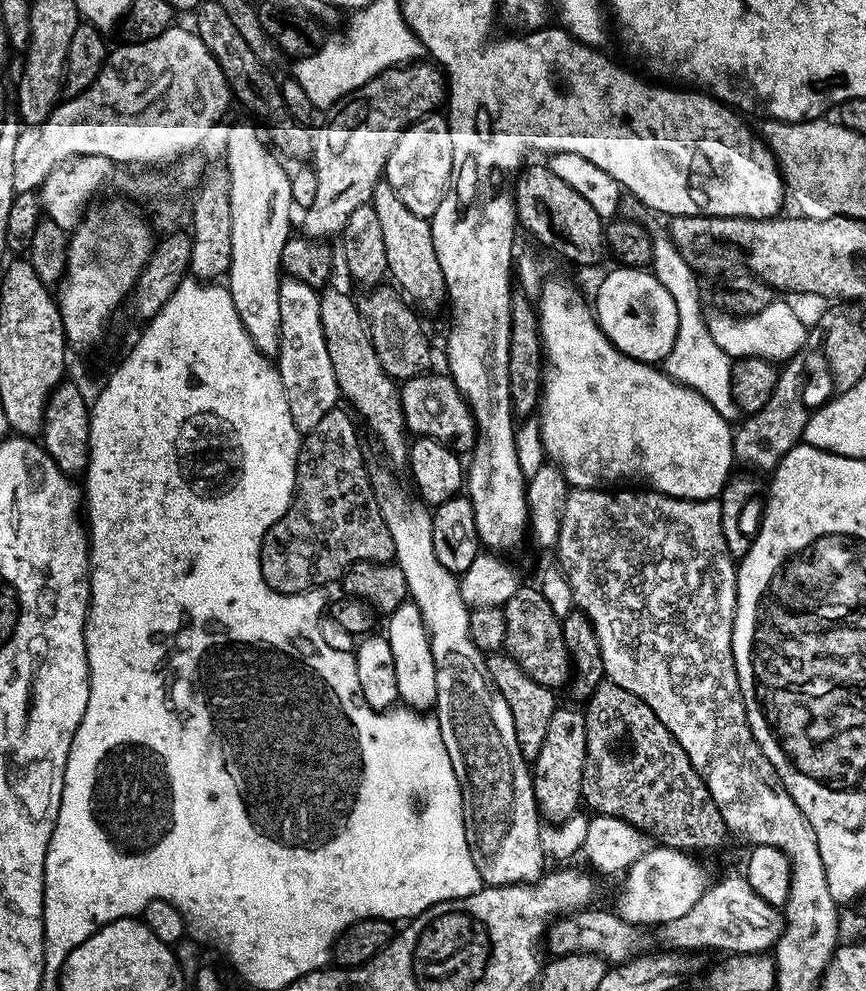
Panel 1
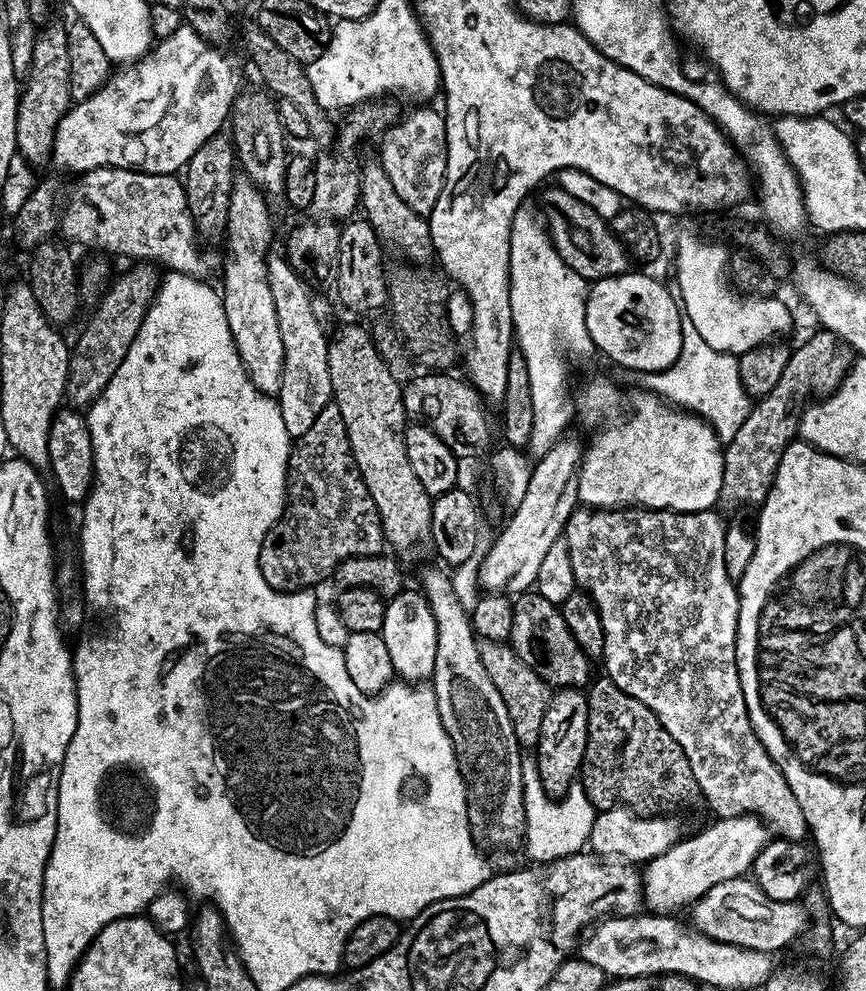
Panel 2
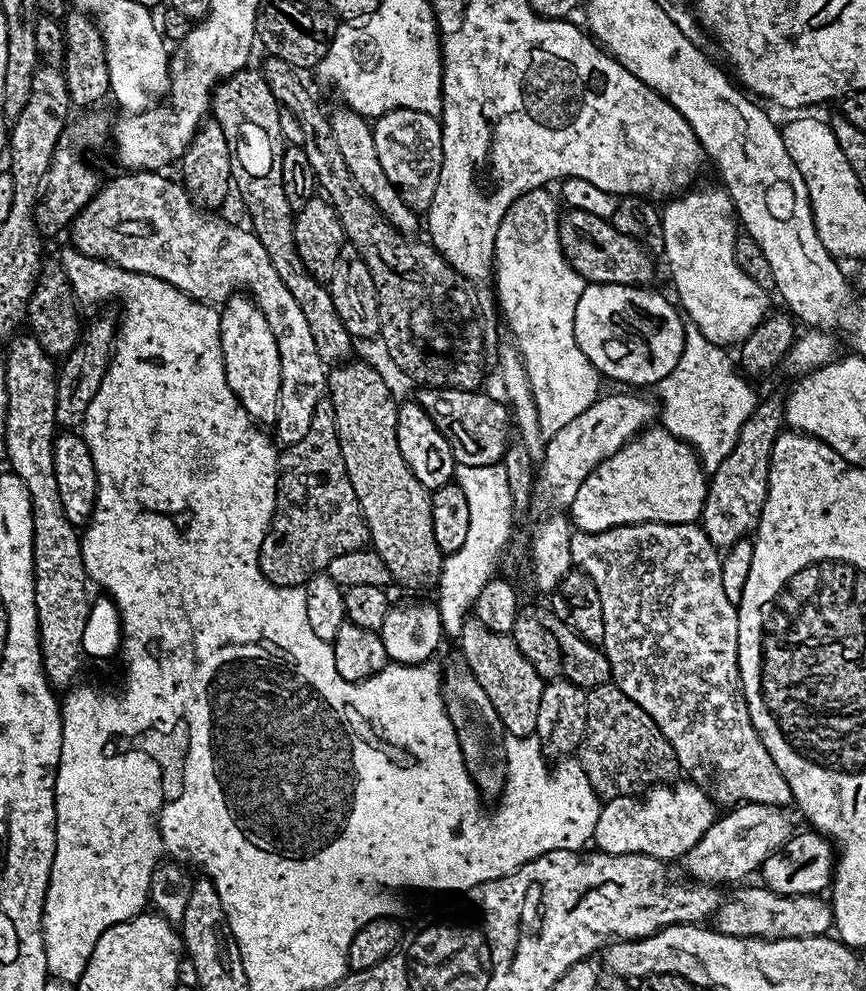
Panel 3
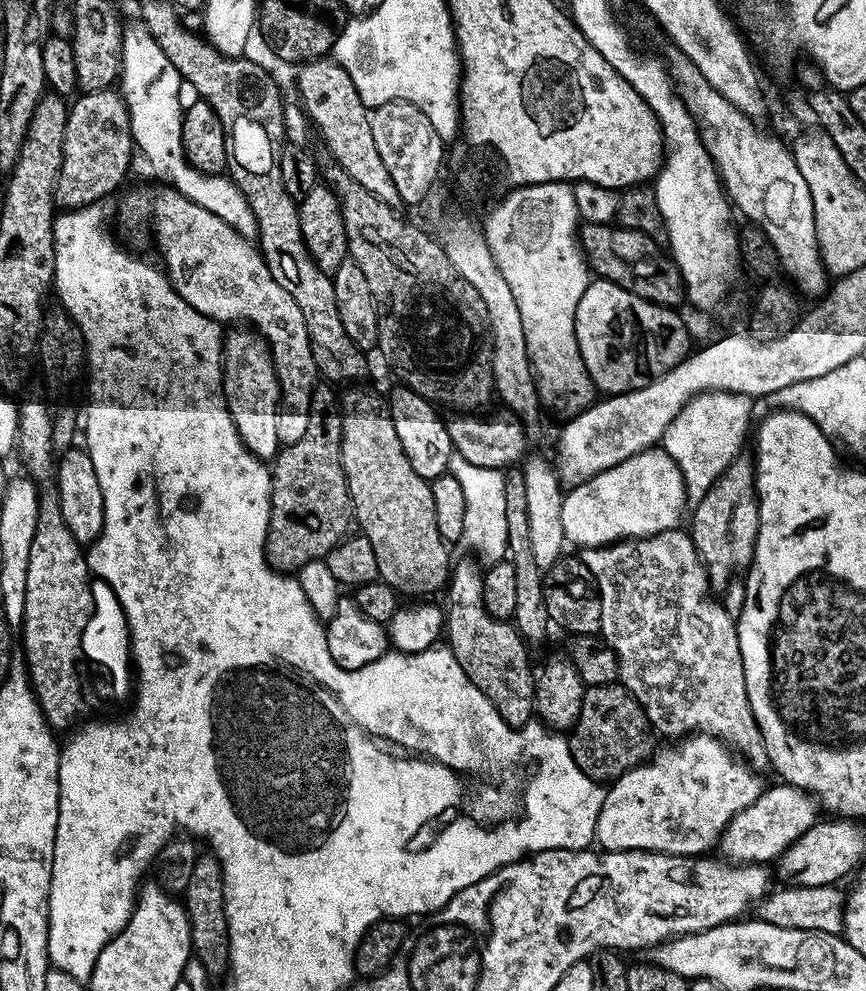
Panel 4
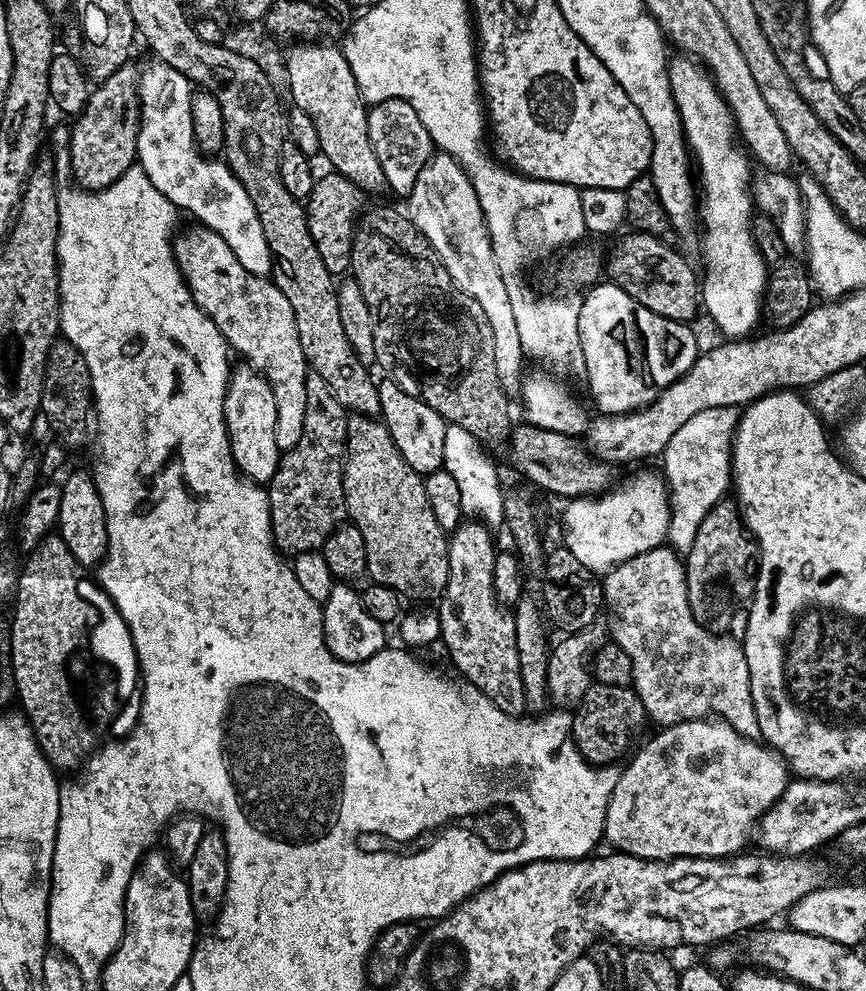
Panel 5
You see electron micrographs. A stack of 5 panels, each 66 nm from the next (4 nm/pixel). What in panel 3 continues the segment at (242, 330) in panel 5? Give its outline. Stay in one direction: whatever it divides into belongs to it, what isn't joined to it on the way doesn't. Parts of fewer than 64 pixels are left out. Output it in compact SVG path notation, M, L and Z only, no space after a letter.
M128 170L123 174L125 176L116 176L109 184L108 181L101 183L96 197L72 221L71 243L77 251L94 256L97 260L107 260L128 272L140 272L143 276L165 280L170 286L203 304L223 305L241 290L251 296L266 314L266 322L270 322L270 330L274 330L274 338L278 342L280 406L276 410L275 439L284 446L302 442L302 438L306 438L306 433L310 431L310 418L314 418L318 402L325 399L328 372L325 360L318 354L318 346L314 346L314 334L310 334L306 314L302 314L302 306L298 306L294 294L278 276L274 262L270 262L270 254L266 254L266 246L262 246L255 232L247 227L239 228L228 220L219 220L216 217L219 215L211 211L197 208L188 197L188 189L183 183L176 181L175 184L156 170Z

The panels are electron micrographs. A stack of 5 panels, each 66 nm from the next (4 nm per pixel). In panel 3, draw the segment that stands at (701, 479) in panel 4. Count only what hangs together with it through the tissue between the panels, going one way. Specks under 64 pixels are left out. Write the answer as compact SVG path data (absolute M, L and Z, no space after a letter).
M685 323L684 353L680 356L676 369L666 378L662 378L658 385L658 391L660 391L658 404L662 409L662 427L670 434L674 434L677 440L689 444L692 451L699 456L701 465L708 470L714 470L722 462L722 458L726 458L726 454L734 450L734 442L738 442L738 434L746 418L750 418L750 414L756 409L758 403L758 395L756 396L755 390L747 384L749 381L738 371L733 357L731 360L724 352L727 351L721 345L711 344L700 333L696 324Z

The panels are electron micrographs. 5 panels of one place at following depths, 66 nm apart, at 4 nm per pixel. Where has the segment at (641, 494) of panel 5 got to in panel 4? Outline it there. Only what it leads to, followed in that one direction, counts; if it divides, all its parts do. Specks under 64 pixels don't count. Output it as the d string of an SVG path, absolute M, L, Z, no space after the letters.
M663 447L648 448L563 493L564 539L569 545L577 544L580 550L591 550L659 532L670 532L679 525L676 523L683 516L685 519L684 504L688 503L682 470L674 458L670 458Z

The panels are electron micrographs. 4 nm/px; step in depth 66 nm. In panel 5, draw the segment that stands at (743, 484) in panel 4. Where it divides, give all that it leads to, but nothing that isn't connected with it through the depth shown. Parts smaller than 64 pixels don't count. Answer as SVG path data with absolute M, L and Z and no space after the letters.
M725 498L702 518L694 546L686 553L684 573L688 586L690 610L707 632L727 633L734 612L745 607L756 594L758 545L750 535L737 501Z

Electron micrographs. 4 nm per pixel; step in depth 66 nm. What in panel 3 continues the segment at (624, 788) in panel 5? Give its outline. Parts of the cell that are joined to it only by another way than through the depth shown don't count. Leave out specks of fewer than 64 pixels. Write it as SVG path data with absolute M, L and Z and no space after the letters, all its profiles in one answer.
M680 783L653 787L647 793L648 800L640 800L644 798L635 795L615 796L614 799L607 801L600 809L594 837L595 847L599 851L610 854L642 854L643 856L654 856L657 860L665 862L672 862L675 856L676 859L682 858L700 841L702 834L706 834L706 830L710 830L710 826L718 819L718 811L716 812L717 805L714 803L713 797L705 789L704 793L696 784Z

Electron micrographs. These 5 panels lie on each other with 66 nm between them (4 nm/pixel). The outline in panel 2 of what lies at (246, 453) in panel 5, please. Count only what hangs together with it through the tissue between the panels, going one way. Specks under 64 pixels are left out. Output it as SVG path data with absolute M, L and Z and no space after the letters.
M237 179L232 186L230 214L228 215L228 248L233 260L224 268L224 309L226 322L230 322L230 334L236 343L236 352L248 371L248 379L258 391L276 394L284 369L282 334L278 330L278 314L274 310L274 294L270 290L268 269L260 255L272 240L272 216L268 213L265 193L251 180Z

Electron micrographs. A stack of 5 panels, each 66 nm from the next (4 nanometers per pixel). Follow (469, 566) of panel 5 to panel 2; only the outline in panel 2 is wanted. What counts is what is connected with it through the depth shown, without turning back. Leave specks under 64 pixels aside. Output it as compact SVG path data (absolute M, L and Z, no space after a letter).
M486 640L479 647L482 666L486 666L490 682L498 686L498 694L502 694L502 702L506 702L506 714L510 714L510 726L514 726L514 738L520 743L521 749L535 749L542 730L542 717L546 714L546 706L552 697L550 685L534 668L522 662L522 658L518 658L511 643L499 644Z

